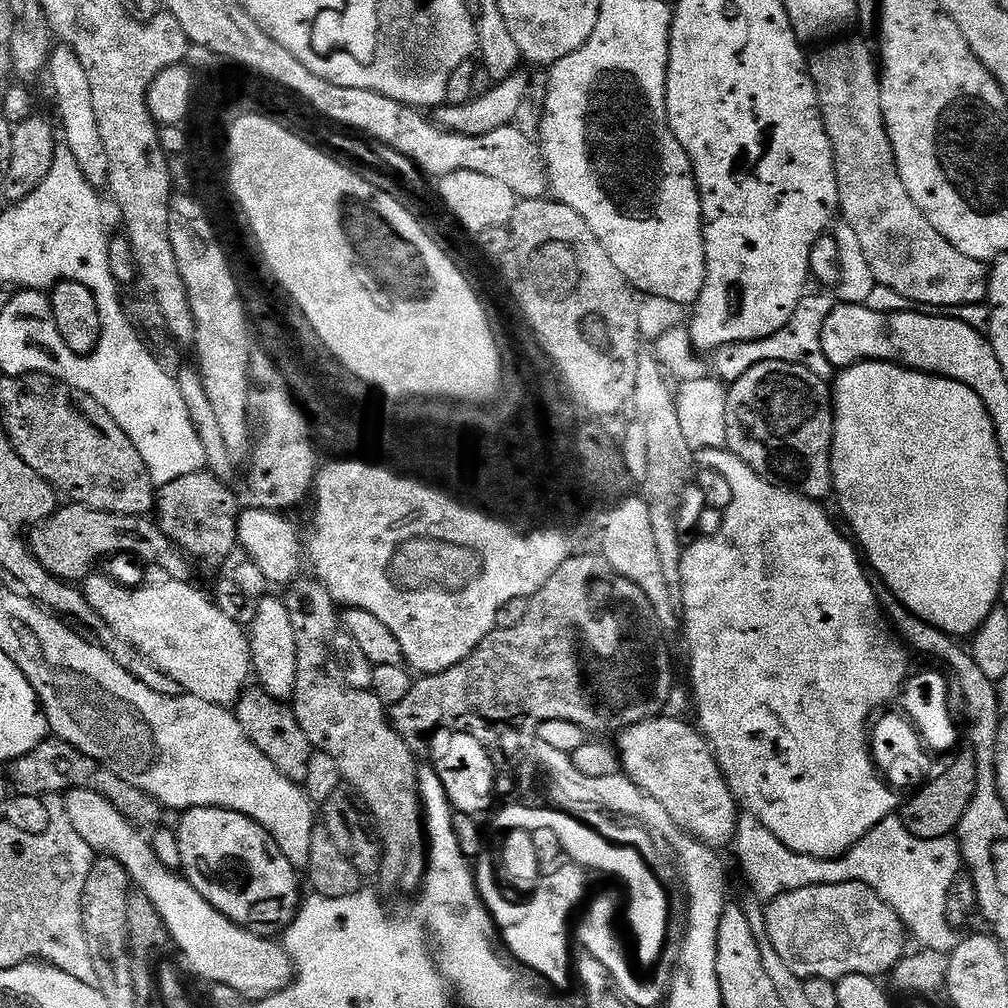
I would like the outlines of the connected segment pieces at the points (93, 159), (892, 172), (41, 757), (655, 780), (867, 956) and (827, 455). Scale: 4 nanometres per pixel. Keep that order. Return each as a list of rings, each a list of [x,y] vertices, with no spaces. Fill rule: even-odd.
[[[56,46],[48,59],[47,71],[52,72],[52,92],[56,95],[56,108],[64,127],[63,143],[68,152],[74,154],[74,160],[92,187],[103,189],[108,183],[108,159],[106,146],[102,146],[102,134],[98,134],[98,118],[94,118],[94,98],[90,94],[90,78],[86,78],[86,69],[82,62],[78,62],[78,54],[74,54],[72,48]]]
[[[840,38],[835,42],[825,43],[816,53],[811,53],[808,60],[808,73],[812,76],[812,81],[816,87],[818,94],[818,102],[820,103],[820,113],[824,119],[824,129],[832,143],[832,152],[836,155],[836,181],[838,182],[838,194],[840,195],[840,212],[842,213],[843,223],[850,226],[850,230],[854,230],[854,234],[858,234],[858,242],[862,246],[862,250],[866,253],[866,262],[870,262],[870,270],[874,270],[874,278],[877,284],[886,286],[890,290],[895,290],[898,294],[902,294],[902,298],[908,298],[913,306],[925,304],[926,306],[934,306],[938,310],[955,310],[958,307],[968,307],[971,304],[983,304],[988,298],[988,277],[985,265],[974,258],[966,258],[958,250],[954,250],[954,246],[950,246],[950,242],[946,242],[946,238],[942,238],[942,234],[938,234],[938,230],[934,230],[934,226],[930,226],[930,222],[926,218],[926,214],[922,214],[922,210],[918,210],[918,206],[914,206],[914,198],[910,198],[910,194],[906,190],[906,186],[902,186],[902,178],[898,174],[898,166],[894,158],[894,150],[892,143],[888,137],[888,131],[884,125],[884,111],[882,110],[882,98],[880,97],[880,78],[878,75],[878,60],[872,52],[860,40],[844,40],[848,38]]]
[[[46,738],[30,754],[20,756],[11,761],[12,776],[10,784],[21,796],[51,797],[53,794],[67,793],[69,788],[78,790],[94,790],[94,794],[102,794],[106,802],[110,802],[125,818],[141,830],[152,830],[157,827],[160,820],[162,806],[146,790],[138,790],[138,786],[130,786],[114,770],[99,764],[94,758],[82,754],[74,746],[70,746],[65,740]]]
[[[661,714],[652,720],[643,720],[619,733],[618,751],[623,775],[639,786],[643,792],[662,802],[662,810],[674,818],[674,822],[684,831],[701,840],[713,850],[721,850],[736,839],[738,801],[728,788],[724,772],[712,753],[712,746],[695,727],[684,720],[675,720],[669,714]]]
[[[858,880],[842,882],[841,884],[831,884],[830,886],[806,886],[802,890],[787,892],[779,896],[776,900],[771,901],[771,903],[765,907],[764,917],[766,918],[766,930],[770,934],[770,942],[774,946],[774,950],[778,950],[778,955],[782,957],[782,962],[786,962],[786,966],[790,966],[790,970],[794,970],[794,974],[798,974],[798,978],[802,981],[826,979],[839,982],[845,980],[847,976],[870,976],[873,978],[880,978],[883,972],[884,975],[891,973],[898,961],[906,955],[906,947],[904,948],[906,929],[903,922],[898,918],[898,914],[873,888],[861,884]]]
[[[762,362],[734,381],[728,388],[726,402],[726,438],[728,451],[771,484],[793,489],[817,502],[833,495],[832,389],[829,381],[806,370],[804,364]]]

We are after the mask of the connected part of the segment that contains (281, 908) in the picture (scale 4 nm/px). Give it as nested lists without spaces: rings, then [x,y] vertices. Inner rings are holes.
[[[190,808],[183,813],[180,825],[174,828],[178,838],[178,850],[180,851],[180,868],[184,879],[214,906],[230,922],[234,922],[243,928],[253,930],[265,930],[264,928],[283,929],[291,924],[302,903],[300,896],[300,880],[298,870],[278,850],[278,842],[257,820],[251,820],[249,816],[243,816],[237,812],[231,812],[225,808]]]

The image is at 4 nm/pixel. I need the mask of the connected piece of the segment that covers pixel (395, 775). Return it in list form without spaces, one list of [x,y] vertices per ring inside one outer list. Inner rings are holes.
[[[300,578],[287,589],[286,603],[290,610],[290,622],[294,622],[294,642],[298,642],[298,678],[294,711],[306,738],[310,738],[313,749],[330,754],[338,762],[341,777],[368,804],[376,828],[380,831],[380,843],[384,852],[384,863],[378,873],[392,888],[415,893],[423,885],[424,873],[428,871],[428,845],[426,825],[420,802],[420,781],[418,779],[417,757],[413,749],[392,726],[386,705],[372,691],[354,690],[342,678],[342,670],[336,661],[334,641],[338,631],[338,605],[332,592],[315,578]]]

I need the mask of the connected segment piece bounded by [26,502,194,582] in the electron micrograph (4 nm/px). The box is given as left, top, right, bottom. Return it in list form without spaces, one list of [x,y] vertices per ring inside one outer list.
[[[68,502],[65,505],[65,508],[64,505],[57,507],[47,520],[40,521],[26,536],[34,558],[42,562],[44,569],[52,576],[69,582],[83,582],[93,575],[95,568],[92,567],[99,560],[129,552],[130,555],[141,556],[146,563],[161,568],[165,577],[185,582],[193,579],[193,561],[177,548],[155,519],[103,512],[88,508],[85,504]]]

